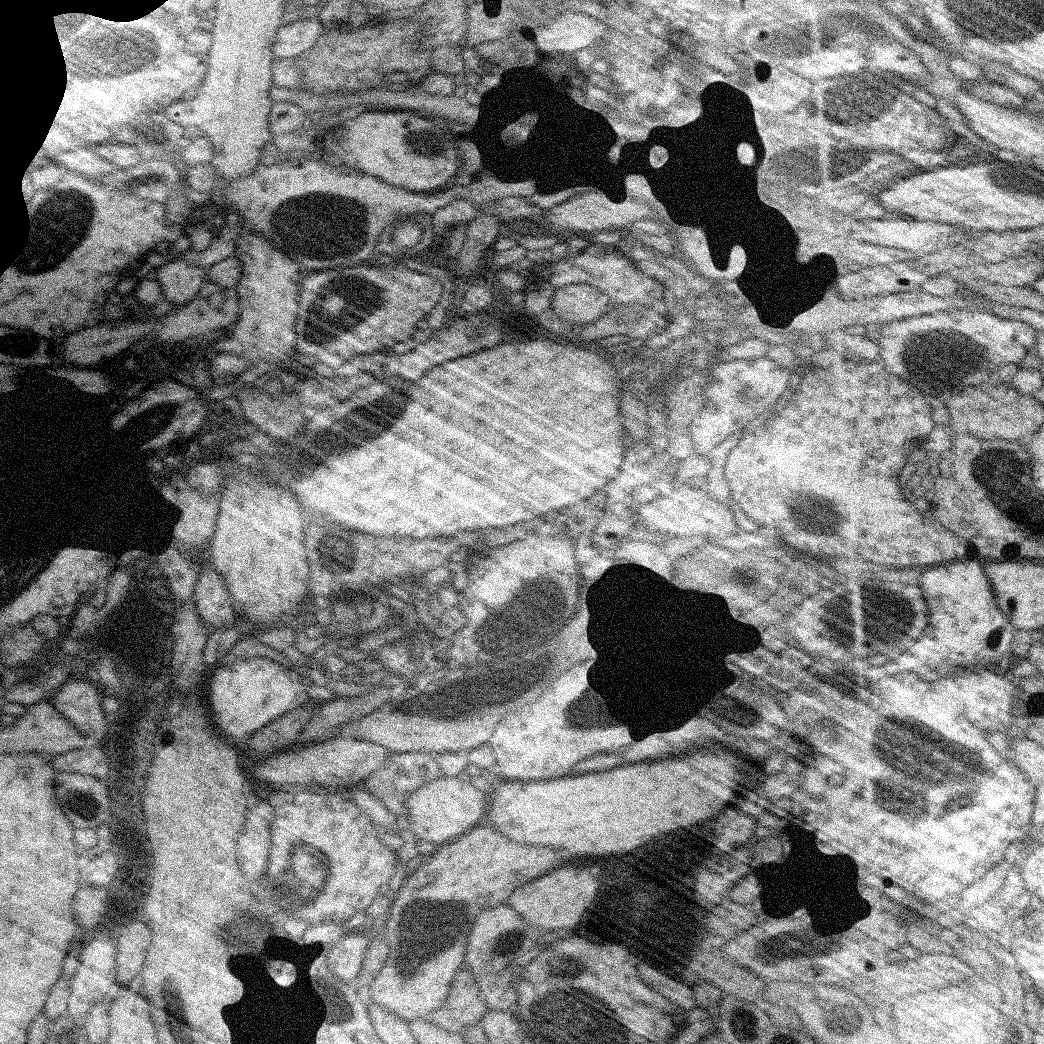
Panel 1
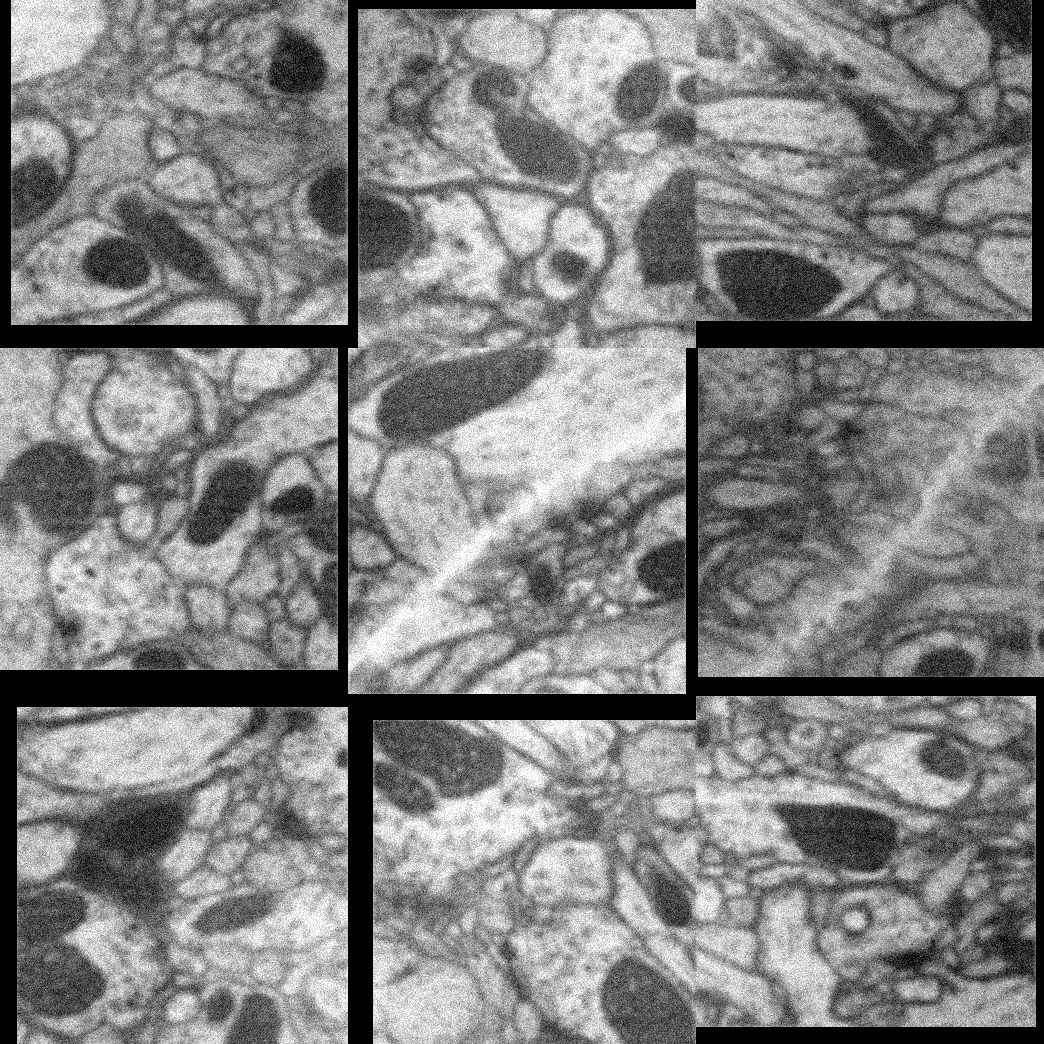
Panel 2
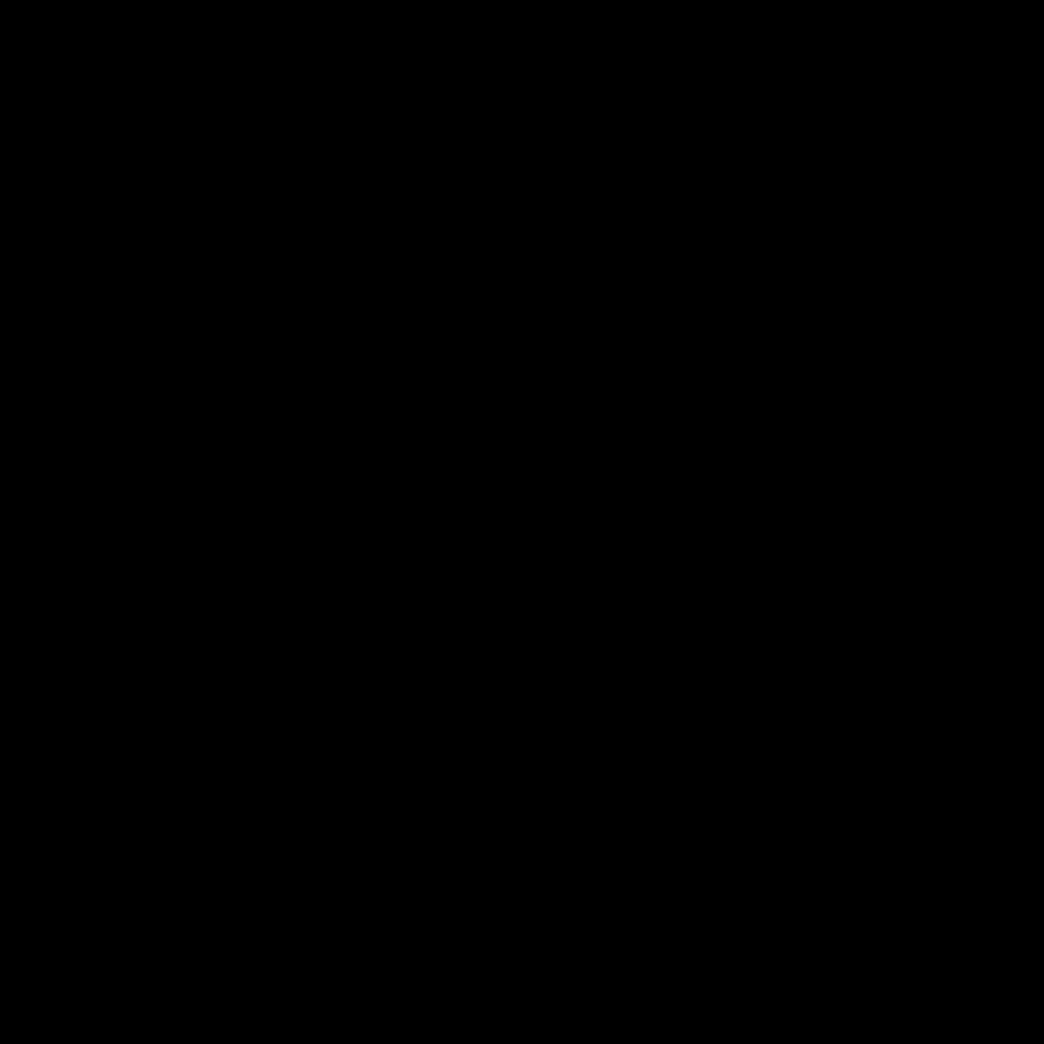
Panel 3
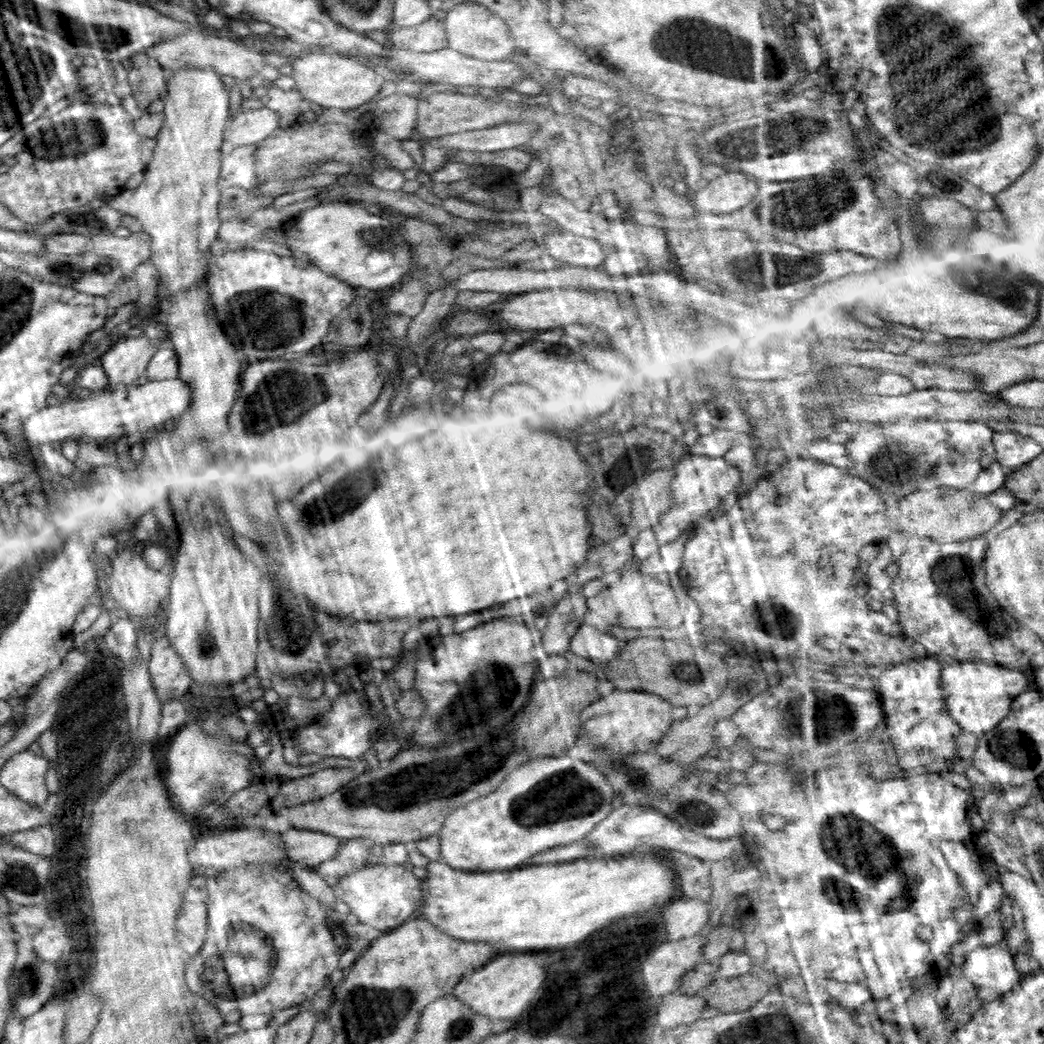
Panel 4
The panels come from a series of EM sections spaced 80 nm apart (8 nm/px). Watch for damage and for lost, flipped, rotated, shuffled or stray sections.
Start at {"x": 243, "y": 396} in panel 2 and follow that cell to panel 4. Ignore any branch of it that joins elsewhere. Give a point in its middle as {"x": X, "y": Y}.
{"x": 384, "y": 896}

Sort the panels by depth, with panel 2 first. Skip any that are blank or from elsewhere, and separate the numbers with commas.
2, 1, 4

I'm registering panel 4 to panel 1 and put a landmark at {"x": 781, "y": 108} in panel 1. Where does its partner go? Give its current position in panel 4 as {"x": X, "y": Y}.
{"x": 726, "y": 212}

